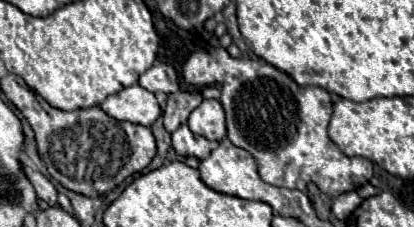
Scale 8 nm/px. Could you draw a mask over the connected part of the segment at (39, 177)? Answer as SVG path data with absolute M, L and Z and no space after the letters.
M20 162L20 164L22 164L22 172L26 174L26 178L32 182L38 198L44 200L44 202L50 204L50 206L56 206L56 204L58 204L58 192L56 192L56 188L52 186L52 182L50 182L44 174L40 174L40 172L34 170L32 166L28 166L28 162Z

